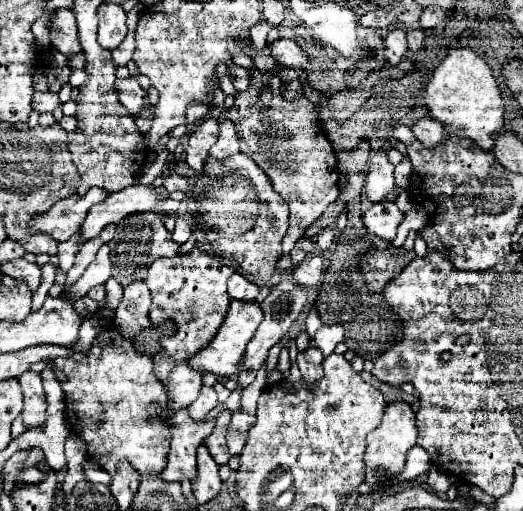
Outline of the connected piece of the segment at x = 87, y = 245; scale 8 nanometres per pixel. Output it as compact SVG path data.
M107 225L107 227L103 229L103 233L99 233L99 237L89 239L89 241L85 241L85 243L79 247L79 251L77 251L77 255L75 255L75 263L73 263L73 267L69 269L69 273L67 273L67 287L71 287L71 285L83 275L83 271L85 271L85 269L89 267L89 263L95 259L97 249L99 249L101 245L109 243L109 241L113 239L113 233L115 233L115 225Z

